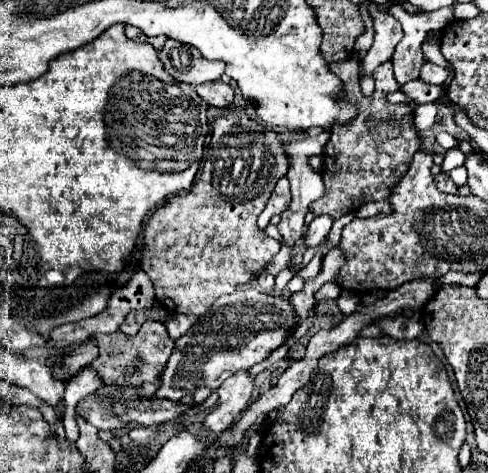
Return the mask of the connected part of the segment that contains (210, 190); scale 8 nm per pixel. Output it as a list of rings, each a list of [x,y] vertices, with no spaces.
[[[231,106],[213,122],[209,152],[203,160],[201,174],[191,186],[189,194],[171,196],[153,212],[145,228],[145,250],[141,268],[151,278],[161,306],[179,314],[201,316],[205,310],[209,310],[209,304],[213,304],[217,296],[229,294],[237,286],[249,284],[251,274],[255,276],[263,272],[271,258],[279,252],[279,242],[257,228],[257,216],[265,208],[275,182],[285,176],[289,168],[289,160],[281,148],[281,142],[283,140],[279,132],[251,120],[245,108]]]

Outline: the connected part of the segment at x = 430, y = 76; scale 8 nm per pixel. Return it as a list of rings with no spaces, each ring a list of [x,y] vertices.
[[[425,60],[419,78],[425,80],[425,82],[429,82],[429,84],[443,84],[449,78],[449,74],[451,74],[451,64],[445,66],[445,68],[439,68],[433,62],[427,62]]]

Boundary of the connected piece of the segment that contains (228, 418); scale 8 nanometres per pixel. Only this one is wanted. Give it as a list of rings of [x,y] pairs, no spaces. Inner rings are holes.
[[[237,372],[229,380],[225,380],[225,384],[217,388],[219,394],[217,406],[211,412],[207,412],[201,430],[213,436],[229,428],[245,410],[251,398],[251,390],[253,390],[253,378],[249,378],[247,372],[241,374]]]

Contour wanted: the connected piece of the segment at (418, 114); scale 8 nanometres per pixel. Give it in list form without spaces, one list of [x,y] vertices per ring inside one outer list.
[[[435,100],[435,102],[427,102],[427,104],[419,104],[417,108],[415,108],[415,112],[413,112],[413,122],[421,128],[421,130],[425,130],[425,128],[431,128],[433,124],[435,124],[435,112],[439,110],[439,108],[443,108],[445,104],[441,102],[441,100]]]

